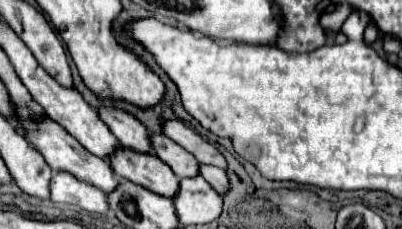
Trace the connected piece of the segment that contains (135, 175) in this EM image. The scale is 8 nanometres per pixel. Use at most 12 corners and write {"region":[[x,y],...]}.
{"region":[[122,146],[108,162],[116,176],[172,198],[178,176],[154,154]]}

